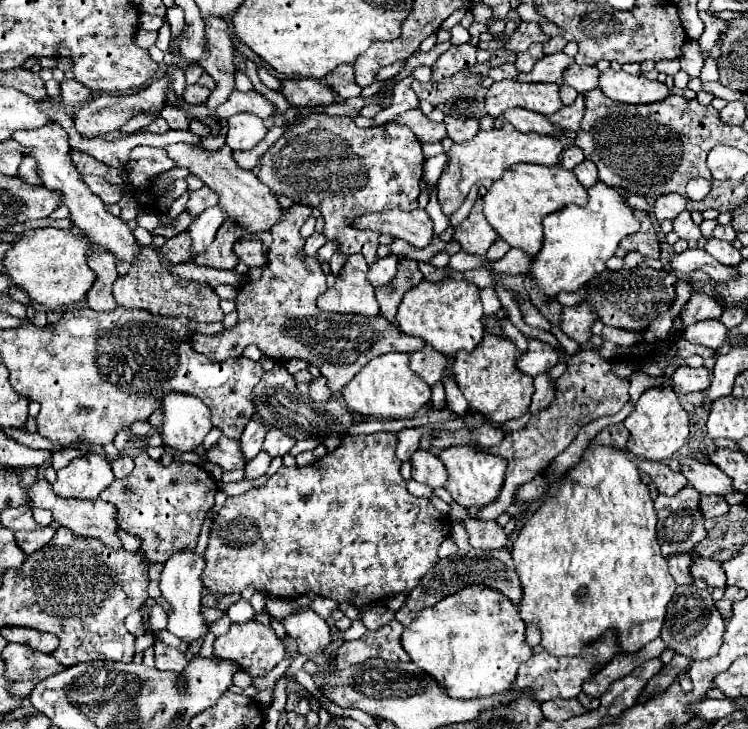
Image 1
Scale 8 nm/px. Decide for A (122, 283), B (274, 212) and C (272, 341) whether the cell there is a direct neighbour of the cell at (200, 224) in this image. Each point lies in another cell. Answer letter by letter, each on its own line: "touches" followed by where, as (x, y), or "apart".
A: apart
B: touches (222, 211)
C: apart

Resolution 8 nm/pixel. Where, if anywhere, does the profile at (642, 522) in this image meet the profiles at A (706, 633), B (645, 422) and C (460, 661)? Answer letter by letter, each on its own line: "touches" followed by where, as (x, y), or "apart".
A: touches (666, 610)
B: touches (630, 454)
C: touches (521, 616)

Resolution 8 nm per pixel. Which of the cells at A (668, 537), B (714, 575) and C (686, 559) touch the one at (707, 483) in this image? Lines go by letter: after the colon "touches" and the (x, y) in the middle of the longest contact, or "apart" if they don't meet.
A: touches (695, 489)
B: apart
C: apart

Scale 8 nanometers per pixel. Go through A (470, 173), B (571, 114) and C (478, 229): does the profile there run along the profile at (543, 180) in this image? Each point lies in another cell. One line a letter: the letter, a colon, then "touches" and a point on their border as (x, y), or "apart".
A: touches (526, 162)
B: apart
C: touches (485, 217)

